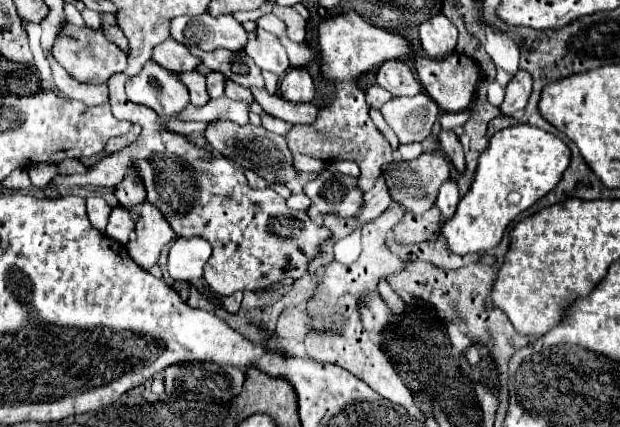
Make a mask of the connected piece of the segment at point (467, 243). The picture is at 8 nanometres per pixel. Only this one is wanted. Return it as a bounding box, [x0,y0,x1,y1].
[441,125,571,255]

